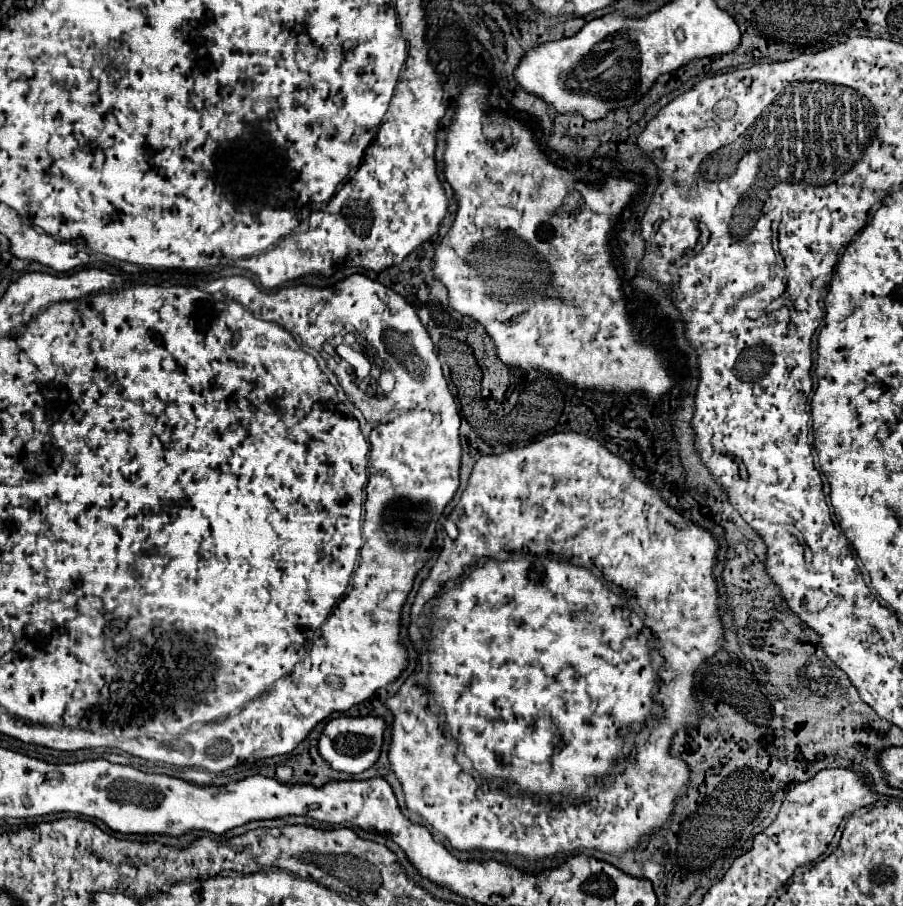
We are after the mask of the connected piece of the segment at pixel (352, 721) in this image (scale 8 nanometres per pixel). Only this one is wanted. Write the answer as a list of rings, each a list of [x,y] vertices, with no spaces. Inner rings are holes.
[[[372,715],[330,719],[328,725],[322,731],[320,741],[318,741],[320,755],[336,771],[344,771],[344,773],[350,773],[350,775],[362,773],[378,761],[380,751],[382,751],[382,743],[384,743],[384,729],[386,729],[386,721],[382,717],[372,717]]]

